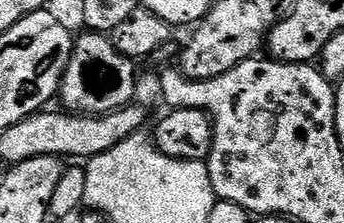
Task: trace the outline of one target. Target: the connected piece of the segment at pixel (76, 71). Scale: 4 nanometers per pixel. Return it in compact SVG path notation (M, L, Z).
M80 33L74 39L71 59L63 73L58 97L63 98L68 111L81 114L108 114L122 106L132 105L136 101L135 66L132 59L117 52L106 33Z

